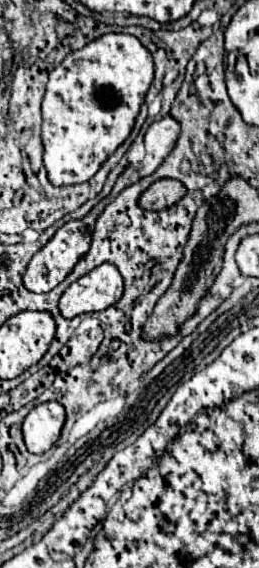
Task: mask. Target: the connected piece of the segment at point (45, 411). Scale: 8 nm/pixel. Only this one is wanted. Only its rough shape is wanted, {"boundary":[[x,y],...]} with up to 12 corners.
{"boundary":[[58,401],[36,405],[22,433],[30,453],[46,453],[64,425]]}

